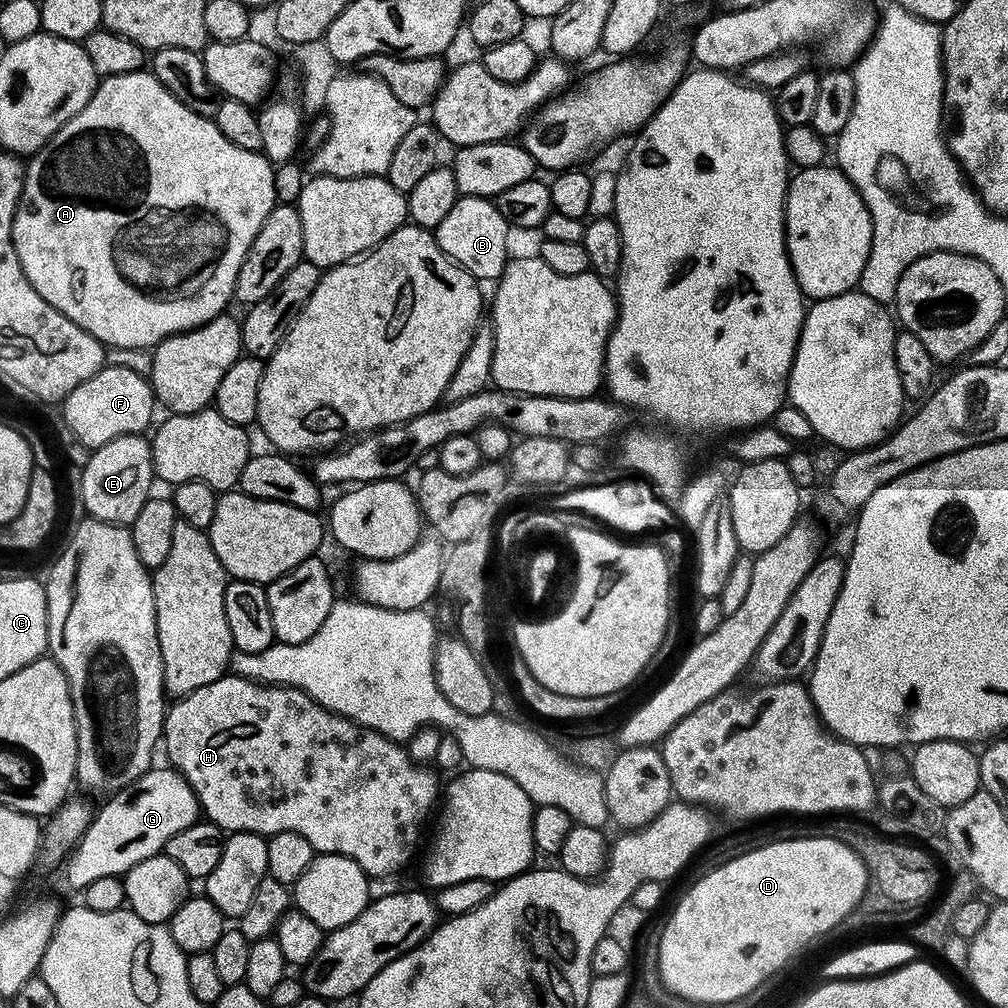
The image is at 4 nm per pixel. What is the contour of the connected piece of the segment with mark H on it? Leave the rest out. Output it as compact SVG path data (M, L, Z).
M225 674L223 676L219 676L217 680L210 682L210 686L202 686L201 688L194 690L190 694L179 697L179 699L177 699L173 704L176 705L174 705L173 708L171 705L171 707L167 709L164 718L162 748L163 751L164 748L166 751L168 751L167 763L184 776L189 789L191 789L191 791L195 793L197 802L199 804L199 811L206 817L207 823L218 825L221 830L228 834L231 834L233 832L258 832L265 838L273 836L274 834L278 834L279 832L293 832L294 834L302 834L302 838L306 838L306 842L310 842L313 853L323 854L325 852L329 852L330 854L338 854L339 856L350 858L355 862L355 864L357 864L357 866L360 867L360 869L362 869L362 871L364 871L365 876L369 878L391 877L393 875L391 872L398 871L399 868L402 867L403 864L411 858L412 851L414 851L416 848L415 840L420 836L420 827L423 826L424 819L427 818L428 811L430 811L432 808L432 803L434 803L435 800L437 803L438 788L436 792L437 773L433 771L431 767L414 763L411 757L408 756L407 747L401 746L399 743L397 743L397 741L386 738L385 736L378 734L374 730L370 730L369 728L361 728L360 725L353 722L353 720L347 720L344 716L339 716L338 714L334 714L330 710L326 710L318 702L311 700L310 697L307 696L306 693L302 690L298 690L297 688L281 688L279 684L261 684L258 680L248 680L245 676L237 676L235 674Z

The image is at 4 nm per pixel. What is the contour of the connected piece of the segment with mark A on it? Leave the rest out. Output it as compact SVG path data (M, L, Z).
M148 70L131 72L121 76L103 77L97 83L96 92L90 98L87 106L78 114L74 114L74 118L65 122L29 160L32 161L27 161L24 170L24 189L20 195L20 205L16 207L16 217L12 223L12 241L14 242L14 250L18 254L18 262L26 274L30 286L34 286L34 290L38 290L38 294L42 294L42 298L46 298L46 302L50 302L50 306L54 306L54 310L66 314L66 318L70 318L70 322L82 326L82 330L86 330L99 344L103 344L109 349L143 348L152 350L166 337L175 336L177 332L189 332L191 328L201 328L206 322L213 320L215 316L221 315L227 309L224 307L227 306L228 300L230 304L233 299L234 282L238 278L242 258L246 258L246 250L250 250L250 242L254 242L254 234L258 234L258 230L262 230L262 222L266 222L266 214L270 214L270 210L278 202L275 194L274 168L268 157L258 152L242 150L242 146L234 146L234 142L229 142L223 136L222 130L218 130L215 119L199 116L194 114L194 110L182 106L182 102L178 102L178 98L174 98L174 94L170 94L170 90L166 90L166 86L162 86L162 82L158 82L158 78L154 78L151 71Z

